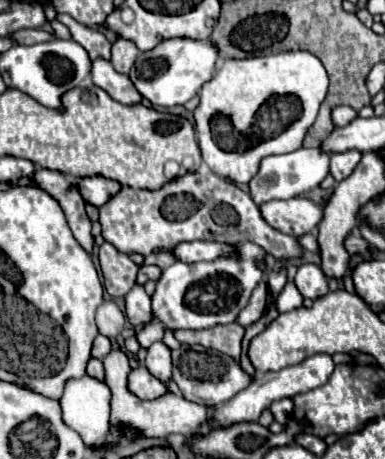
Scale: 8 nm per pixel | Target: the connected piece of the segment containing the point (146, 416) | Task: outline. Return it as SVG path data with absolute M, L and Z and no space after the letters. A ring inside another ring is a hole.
M112 350L104 358L104 368L106 368L106 384L110 386L110 392L112 392L110 442L120 440L120 432L118 432L120 426L134 428L134 430L142 432L144 438L168 438L168 436L174 436L174 434L190 436L190 434L198 432L210 420L210 408L208 406L190 402L184 396L174 394L174 392L166 392L156 400L140 400L140 398L136 398L126 388L126 378L128 378L130 366L128 366L128 358L126 358L126 354L122 350Z

